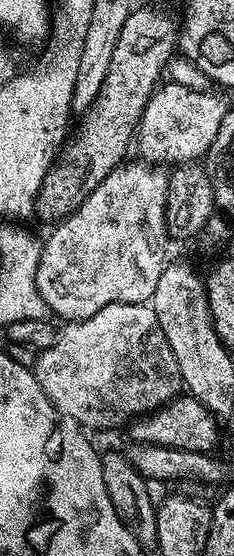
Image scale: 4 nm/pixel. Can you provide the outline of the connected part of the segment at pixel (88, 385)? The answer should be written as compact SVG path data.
M149 303L108 305L87 319L62 324L55 343L40 350L38 357L41 358L35 364L35 372L47 399L51 399L61 413L66 413L89 431L124 426L130 419L166 405L183 389L179 365Z

